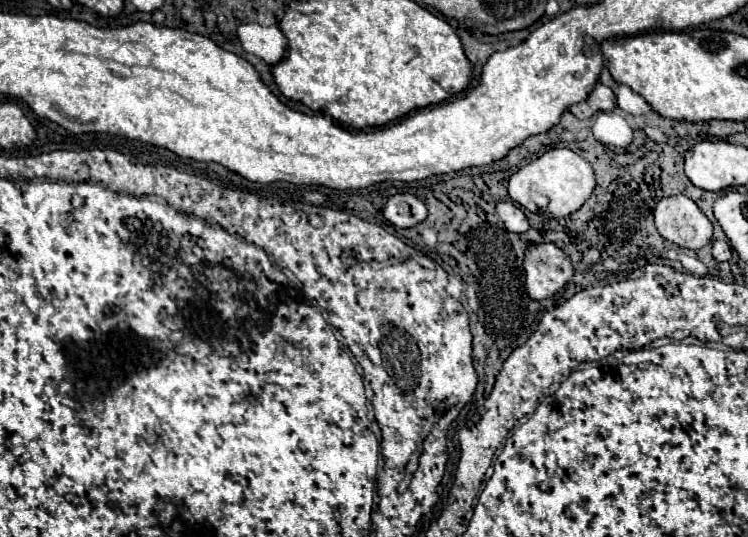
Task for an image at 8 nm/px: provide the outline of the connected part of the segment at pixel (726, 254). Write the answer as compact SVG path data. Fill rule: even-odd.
M713 241L713 257L715 261L729 261L731 259L731 247L727 241Z

